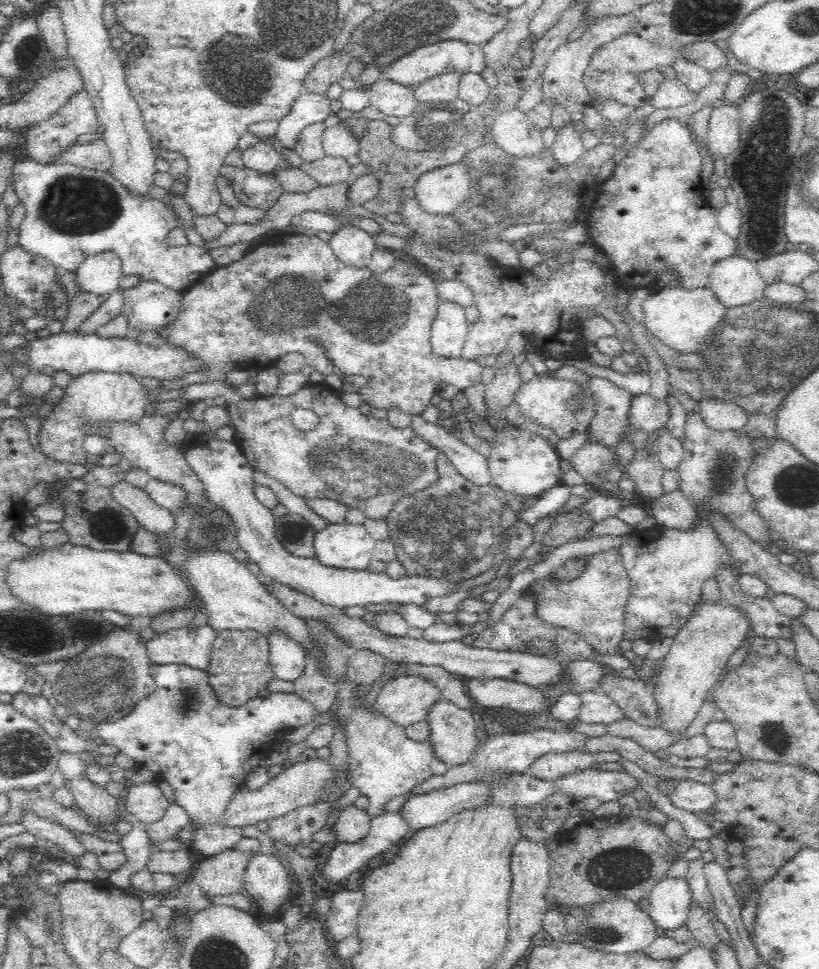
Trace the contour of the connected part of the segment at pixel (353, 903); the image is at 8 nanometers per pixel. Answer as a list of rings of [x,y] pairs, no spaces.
[[[345,888],[334,893],[330,900],[330,910],[325,918],[328,933],[331,933],[334,942],[338,942],[358,931],[358,920],[364,900],[363,888]]]

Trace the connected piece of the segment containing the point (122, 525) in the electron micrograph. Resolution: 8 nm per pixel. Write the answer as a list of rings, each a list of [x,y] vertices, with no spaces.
[[[91,466],[86,475],[70,488],[62,492],[65,499],[65,519],[61,522],[70,535],[72,544],[88,544],[92,548],[102,548],[118,552],[130,552],[133,538],[141,525],[136,521],[134,514],[126,506],[116,501],[114,488],[124,482],[126,471],[118,466],[108,468]]]

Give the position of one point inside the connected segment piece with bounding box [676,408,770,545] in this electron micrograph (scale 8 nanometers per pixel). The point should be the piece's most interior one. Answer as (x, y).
(713, 468)

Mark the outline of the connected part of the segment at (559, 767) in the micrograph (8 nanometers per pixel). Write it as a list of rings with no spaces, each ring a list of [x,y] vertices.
[[[614,751],[548,753],[533,762],[530,768],[523,770],[523,773],[542,782],[557,783],[566,777],[593,770],[594,764],[621,760],[622,757]]]

